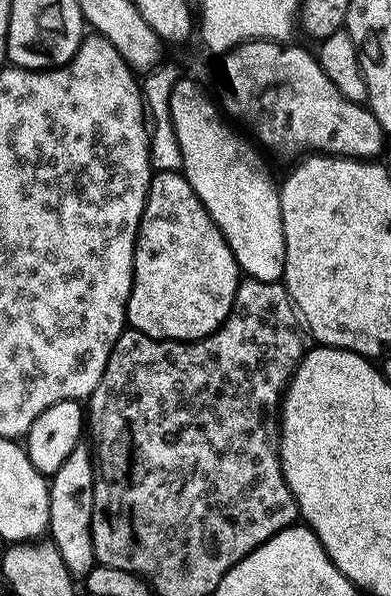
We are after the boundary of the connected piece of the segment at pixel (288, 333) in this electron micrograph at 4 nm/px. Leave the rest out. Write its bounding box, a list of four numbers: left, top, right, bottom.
[86,279,310,573]

